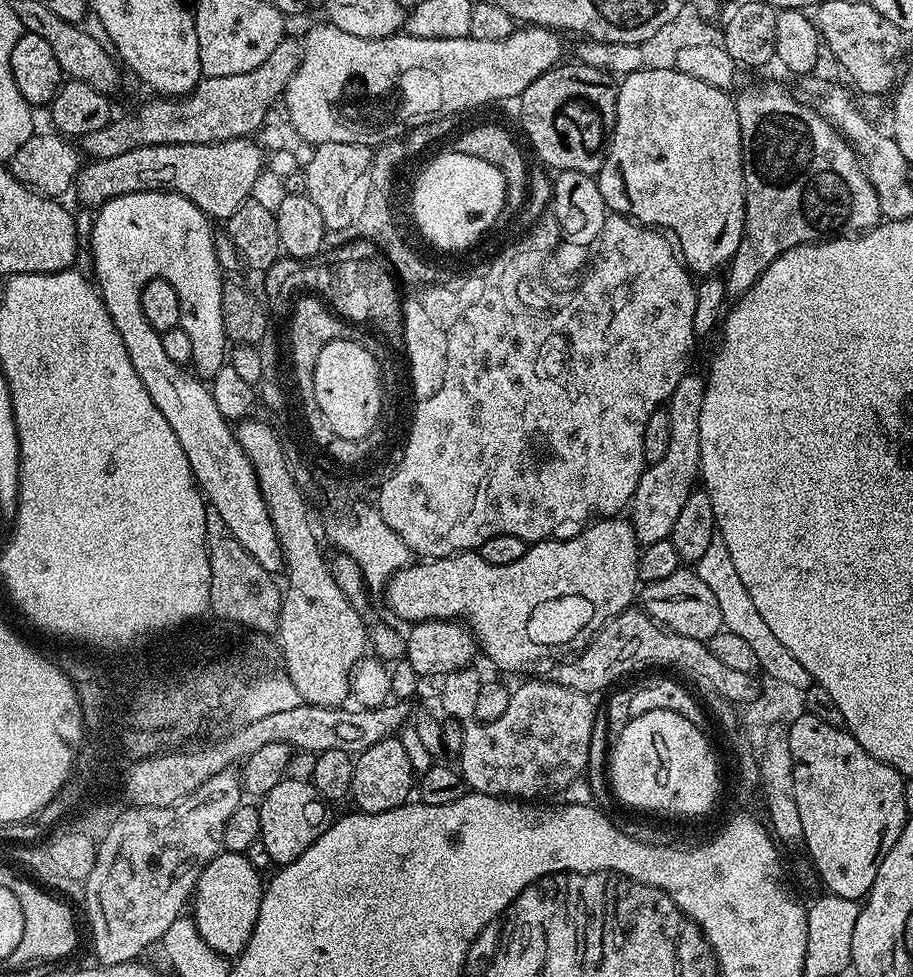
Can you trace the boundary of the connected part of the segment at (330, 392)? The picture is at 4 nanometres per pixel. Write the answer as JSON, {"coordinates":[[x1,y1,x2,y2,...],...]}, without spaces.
{"coordinates":[[341,338,338,342,330,342,330,346,326,346,322,354,318,354,318,362,314,366,313,397,317,399,318,411,325,416,335,437,360,439,370,434,380,419,381,393,380,364,371,356,370,350,364,349,360,342,352,338]]}

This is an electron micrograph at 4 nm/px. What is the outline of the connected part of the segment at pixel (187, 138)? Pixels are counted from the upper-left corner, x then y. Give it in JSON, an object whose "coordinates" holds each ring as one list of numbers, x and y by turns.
{"coordinates":[[285,38,281,44,254,70,246,70,246,74,226,74,225,76,204,76,200,83,187,96,175,98,152,98,141,108,128,112,125,116,117,115,102,130,94,130,94,134,79,137,78,147,85,157,92,160,102,158,118,158,118,154,126,154,126,150,134,150,142,146,155,144,221,144,227,140,242,140,251,137,264,124,272,103,279,101,297,65,300,63,302,48,292,38]]}

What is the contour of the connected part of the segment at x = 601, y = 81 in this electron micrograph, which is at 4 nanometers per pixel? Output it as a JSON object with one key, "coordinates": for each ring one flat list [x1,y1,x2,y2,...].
{"coordinates":[[577,62,561,63,544,72,518,97,520,124,540,160,557,173,581,172,596,176,616,121,617,81,602,69]]}

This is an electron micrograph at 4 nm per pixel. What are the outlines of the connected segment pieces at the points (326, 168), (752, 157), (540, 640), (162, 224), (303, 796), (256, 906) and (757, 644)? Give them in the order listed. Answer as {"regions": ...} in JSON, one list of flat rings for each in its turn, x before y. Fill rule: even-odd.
{"regions":[[[328,142,317,145,311,152,312,156,306,160,304,174,306,178,306,194,322,212,322,220,327,231,338,232,352,227,363,221,367,215,369,192,369,166,371,160,371,149,367,145]],[[752,84,734,96,744,151,746,218,742,242,726,266,726,287,732,298,745,296,750,286,762,278,766,266,786,250,837,234,866,232,882,220,878,194,874,194,874,186,870,186,870,178,864,173,856,152,824,115,799,95,789,92,780,84]],[[624,518,597,519,591,526,577,531,580,533,577,536,570,537,569,540,560,540,564,538,537,540,529,546,526,554,522,554,522,558,518,558,518,562,510,562,510,566,490,566,490,562,486,562,481,558,479,551,476,550,458,552,455,556,437,556,435,558,425,559,423,562,413,562,389,578,386,585,388,604,392,607,393,614,397,616,397,618,395,617,397,621,453,620,463,622,475,637,479,651,481,653,485,652,488,655,489,662,494,667,501,668,504,672,516,672,519,668,524,668,527,664,532,664,535,660,540,660,543,656,548,656,551,652,556,652,559,648,566,647,567,644,573,644,573,649,576,650,586,648,593,636,608,621,613,620,619,612,625,612,626,609,633,607,634,601,638,596,638,585,641,583,641,578,638,574,638,562,640,561,640,549,642,545,637,540,636,532,632,529,631,523,627,519,620,519]],[[139,192,138,194,122,194,118,198,114,198,110,202,100,205,95,213,93,222,93,270,94,283,98,289,99,299,104,301,104,310,108,317,112,320,112,327,120,335,120,347,126,350,126,354,130,358,130,362,134,362,134,370,138,370,138,378,142,378,142,386,146,386,146,390,150,394,150,398,154,402,154,406,158,406,158,410,162,410,162,414,166,418,166,422,170,422,170,430,174,430,174,434,178,438,178,442,182,442,182,450,186,454,186,458,190,462,190,470,196,478,197,485,206,497,207,503,221,516,222,521,229,527,230,534,234,536,251,554,258,565,264,567,271,574,278,573,284,568,284,555,280,549,278,542,278,534,274,530,274,522,270,520,270,510,266,508,266,502,262,496,262,490,258,486,258,478,254,474,254,466,250,466,250,458,246,458,246,454,242,450,242,446,238,442,233,425,225,416,218,414,218,406,214,403,212,397,212,389,207,383,204,384,189,370,185,365,174,362,174,358,170,358,166,354,166,350,162,350,162,338,160,333,153,330,150,322,146,322,146,318,142,314,142,290,146,286,148,280,165,280,170,282,170,286,174,286,174,294,178,294,178,306,180,307,180,328,186,330,186,334,190,334,190,342,194,349,192,355,191,367,196,368,196,372,204,378,210,378,214,374,218,374,218,370,225,367,226,357,230,352,230,341,226,330,222,326,222,290,224,289,226,280,220,270,220,264,216,261,216,246,214,243,214,231,212,232,209,217,205,216,204,211,200,209,194,202,190,202,182,194,177,192]],[[284,779,274,786,259,801,260,810,260,838,266,844,271,863,283,866,294,862,298,854,310,850,318,838,327,830,330,823,328,816,329,801,318,794,318,790,309,781,292,781]],[[221,851,202,870,190,901,190,919,196,924,202,942,206,942,206,946,219,956,235,958,250,942,266,887,265,881,260,881,260,878,261,873,250,864,243,852]],[[717,538,710,542,708,549,702,553,702,558,694,562,694,571,698,578,702,578,702,582,706,582,706,586,710,586,710,591,718,602,718,610,722,610,724,628,747,641,754,650,759,671,765,677,785,681,802,689,809,688,814,683,806,666,802,666,802,662,798,662,798,658,794,658,794,654,790,654,790,650,786,650,786,646,778,642,778,637,770,631,770,626,766,626,762,614,758,614,754,601,750,599,750,593,746,591,746,586,742,586,742,578,738,578,738,570,730,559,730,550,726,550,724,540]]]}

